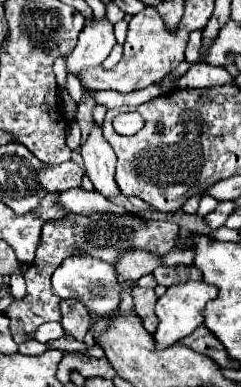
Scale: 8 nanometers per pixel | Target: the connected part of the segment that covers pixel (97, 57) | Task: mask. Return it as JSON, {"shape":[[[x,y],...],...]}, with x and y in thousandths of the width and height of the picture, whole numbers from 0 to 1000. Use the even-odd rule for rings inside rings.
{"shape":[[[378,49],[353,59],[336,75],[320,121],[303,137],[278,147],[278,173],[295,178],[303,194],[328,194],[344,173],[378,168],[419,168],[461,127],[477,121],[477,90],[469,90],[469,65],[444,49]]]}

